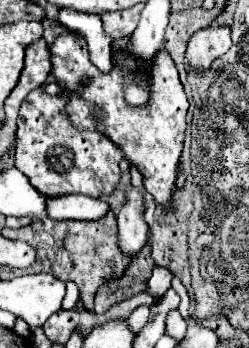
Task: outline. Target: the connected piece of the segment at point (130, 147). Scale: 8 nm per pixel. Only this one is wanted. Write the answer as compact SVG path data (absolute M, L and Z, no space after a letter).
M63 30L53 46L49 48L51 50L51 74L55 76L57 84L61 86L63 94L67 94L67 116L71 120L71 124L77 128L77 130L89 130L89 132L99 132L107 138L111 138L111 142L115 142L125 158L141 172L143 176L143 184L147 188L149 194L153 194L153 198L163 204L167 210L171 210L169 206L169 200L171 200L171 194L175 190L175 178L177 178L177 166L179 166L179 158L181 158L181 152L183 152L183 140L185 140L185 130L187 130L187 110L189 110L189 100L185 96L185 90L183 90L183 84L179 80L179 72L175 68L175 62L173 58L169 56L167 50L159 50L151 62L151 68L147 70L147 80L151 84L151 90L149 90L149 100L147 104L141 106L129 106L123 98L123 78L125 78L125 72L119 64L119 52L125 52L121 50L123 46L129 44L129 38L131 36L123 36L123 38L117 38L113 40L111 48L113 48L113 68L109 74L103 74L89 58L89 48L87 48L87 40L75 32L75 30Z

